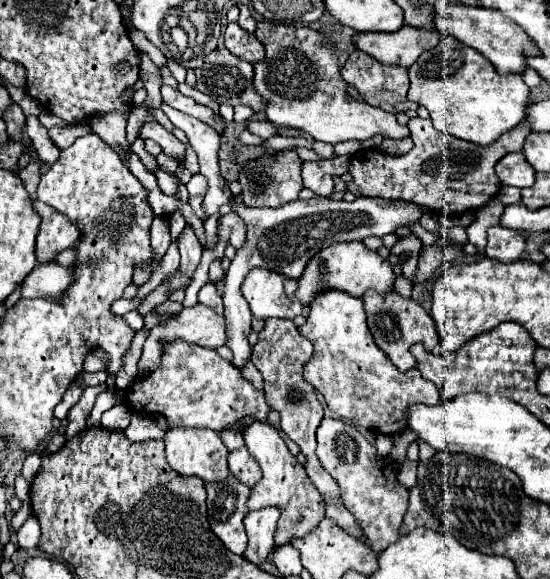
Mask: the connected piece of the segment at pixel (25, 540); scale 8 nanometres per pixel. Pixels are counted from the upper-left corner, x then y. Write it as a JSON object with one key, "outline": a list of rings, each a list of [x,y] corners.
{"outline":[[[30,516],[24,524],[22,524],[22,528],[20,528],[20,532],[18,532],[18,546],[22,546],[22,548],[36,548],[38,546],[38,542],[40,542],[40,524],[38,524],[38,518],[36,516]]]}

